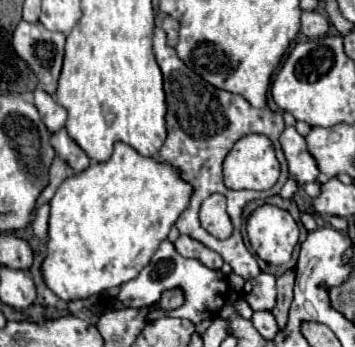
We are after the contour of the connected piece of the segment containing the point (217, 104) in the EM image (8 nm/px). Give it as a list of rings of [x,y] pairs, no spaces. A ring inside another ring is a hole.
[[[155,29],[153,53],[155,53],[155,59],[157,59],[157,63],[161,67],[161,73],[163,73],[163,89],[165,89],[165,97],[167,97],[167,115],[165,115],[167,139],[165,139],[161,151],[159,151],[159,161],[171,163],[173,167],[177,167],[181,177],[195,187],[195,193],[191,197],[191,205],[177,219],[177,229],[183,235],[189,235],[191,239],[201,241],[207,249],[219,253],[223,257],[223,261],[231,265],[233,273],[241,275],[243,279],[253,279],[261,273],[261,269],[257,265],[257,259],[253,259],[253,255],[249,253],[249,249],[243,243],[243,237],[241,237],[241,209],[253,199],[267,199],[271,195],[277,195],[281,191],[283,183],[289,177],[287,161],[285,161],[281,145],[279,145],[279,135],[285,129],[281,113],[275,113],[267,107],[265,109],[255,109],[241,95],[221,91],[217,87],[209,85],[207,81],[201,81],[201,77],[197,73],[193,73],[177,57],[177,51],[165,43],[165,31],[163,29]],[[195,83],[197,83],[197,87],[195,87]],[[249,133],[267,135],[273,141],[277,159],[281,163],[279,181],[275,183],[273,189],[269,189],[265,193],[259,193],[259,191],[231,191],[223,185],[223,167],[221,167],[223,159],[225,159],[227,151],[231,151],[237,137],[249,135]],[[211,193],[223,193],[227,197],[227,211],[229,211],[229,217],[233,221],[233,233],[225,241],[209,235],[199,225],[199,207],[205,201],[205,197],[209,197]]]

